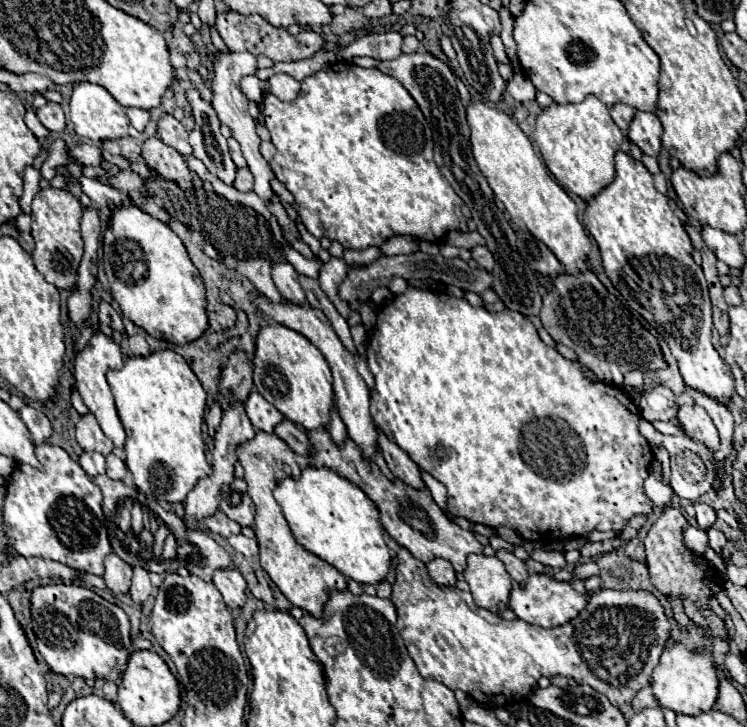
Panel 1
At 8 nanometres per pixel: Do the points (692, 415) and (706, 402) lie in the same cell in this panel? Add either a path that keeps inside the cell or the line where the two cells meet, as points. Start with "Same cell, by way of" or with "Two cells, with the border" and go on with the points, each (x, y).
Two cells, with the border (696, 405), (701, 406), (708, 412), (718, 429), (720, 447), (712, 452)

